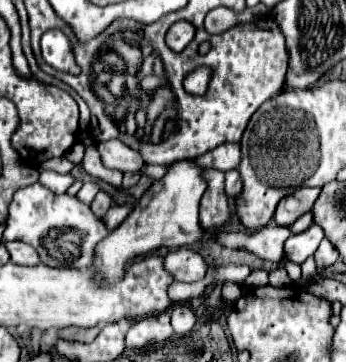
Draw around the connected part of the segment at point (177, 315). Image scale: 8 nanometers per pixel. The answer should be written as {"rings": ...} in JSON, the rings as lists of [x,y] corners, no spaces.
{"rings":[[[174,303],[172,309],[170,309],[170,315],[172,315],[174,333],[178,337],[182,337],[182,335],[192,331],[192,327],[196,323],[196,317],[194,317],[194,311],[186,303]]]}

